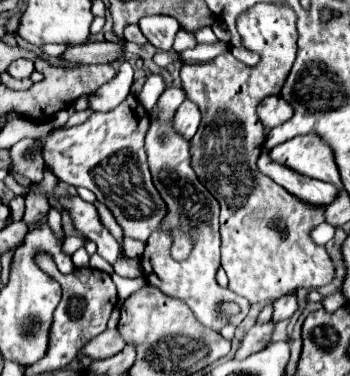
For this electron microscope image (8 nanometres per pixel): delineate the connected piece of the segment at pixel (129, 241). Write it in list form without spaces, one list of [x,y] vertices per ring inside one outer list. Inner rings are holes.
[[[124,237],[122,247],[126,255],[142,255],[145,249],[145,243],[129,237]]]

